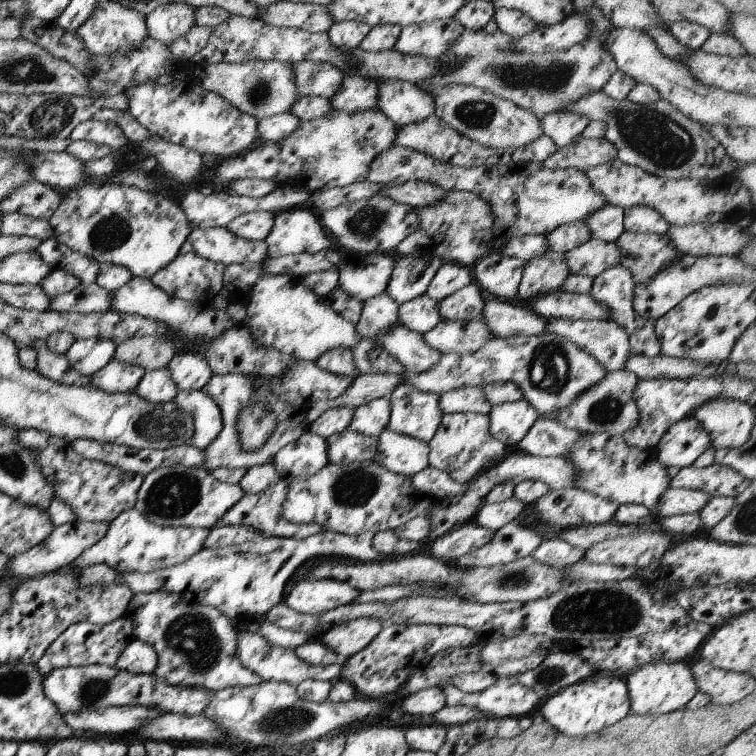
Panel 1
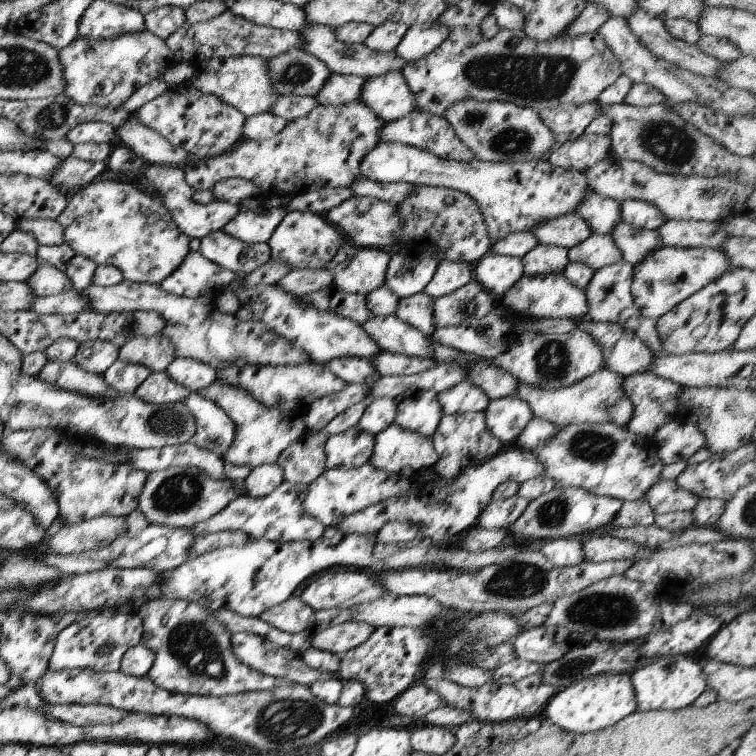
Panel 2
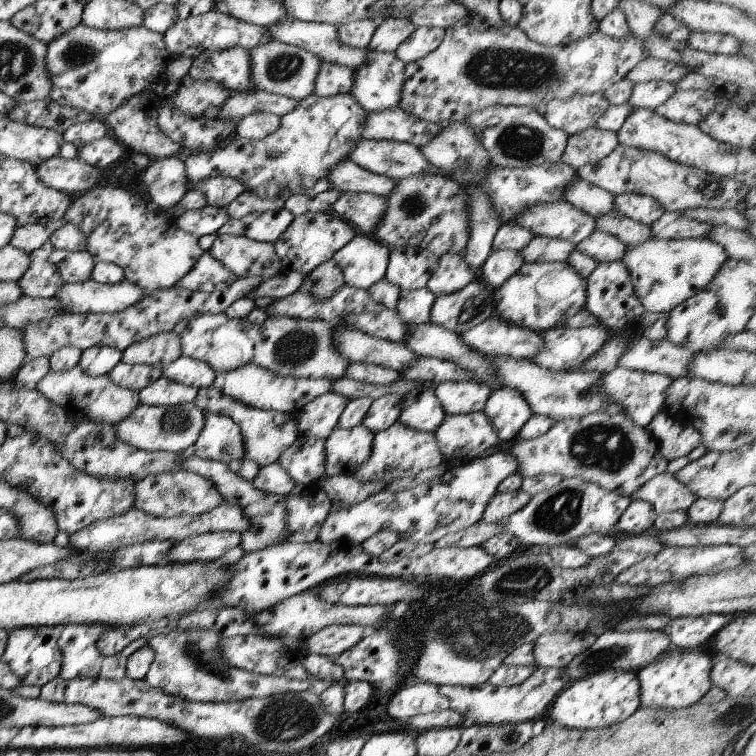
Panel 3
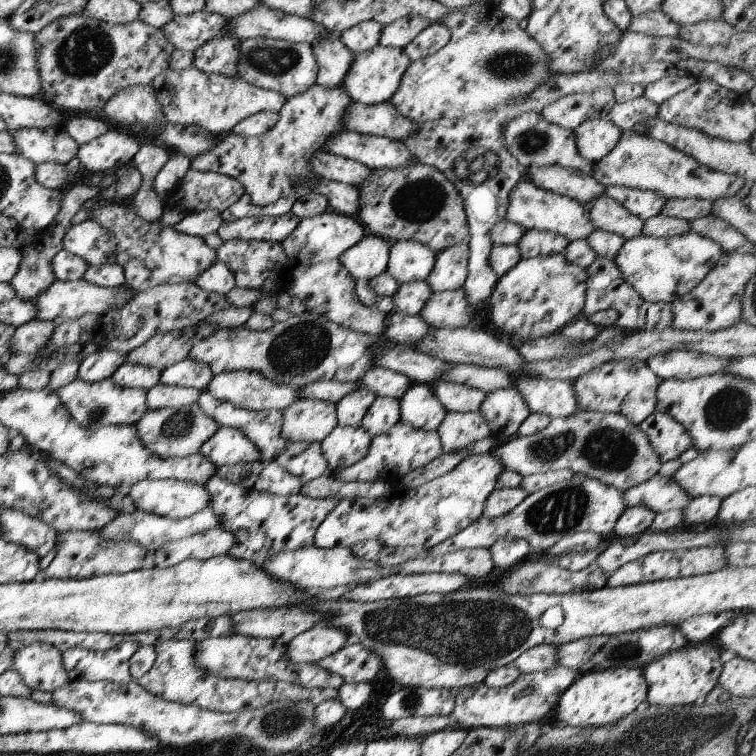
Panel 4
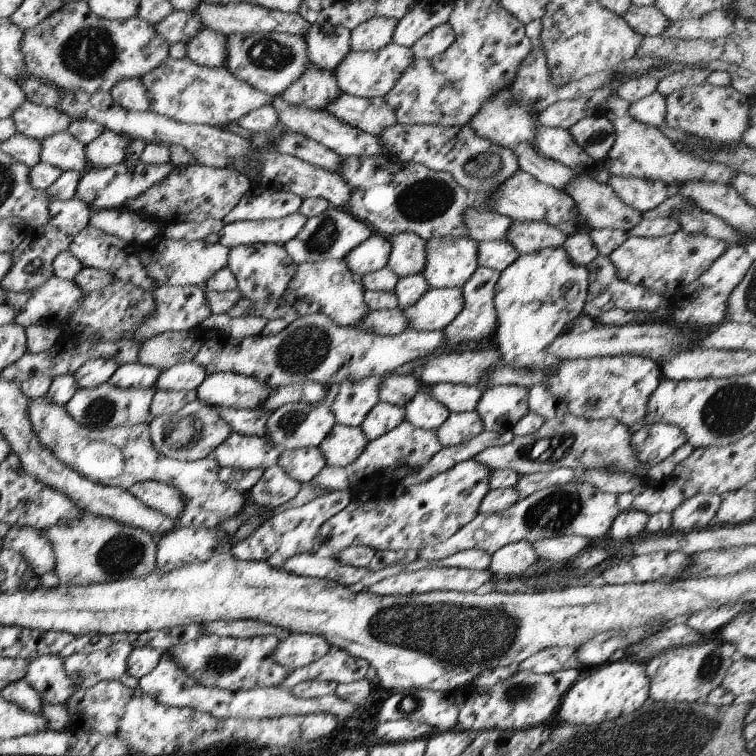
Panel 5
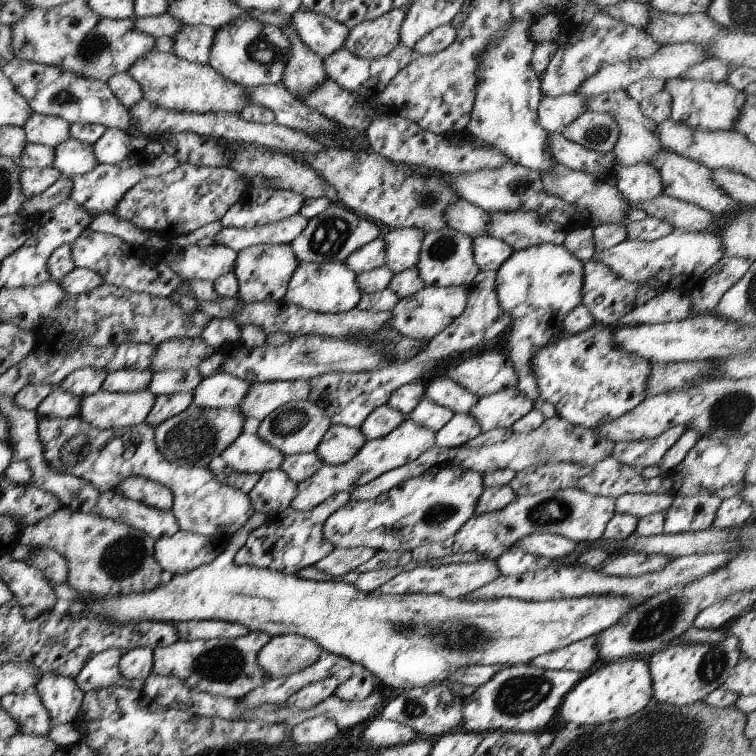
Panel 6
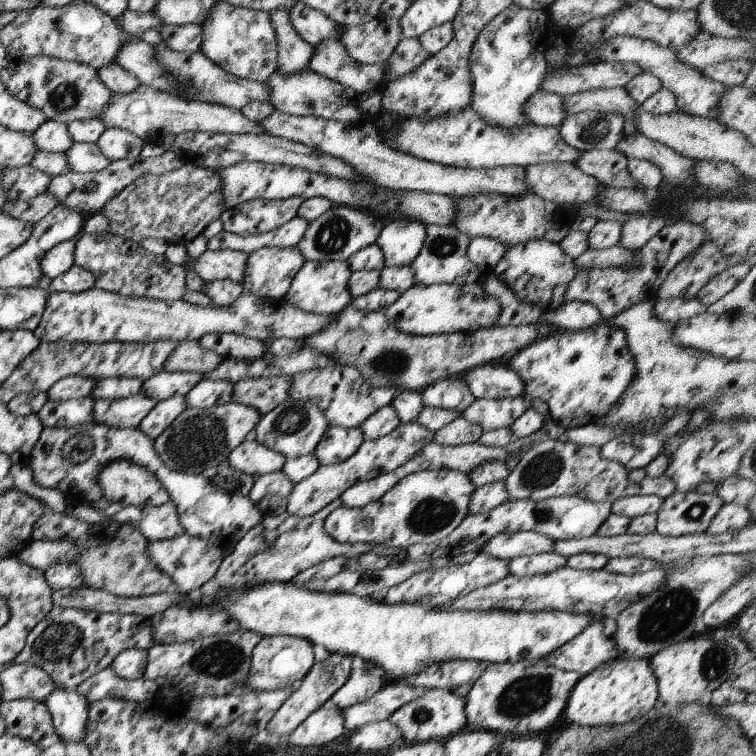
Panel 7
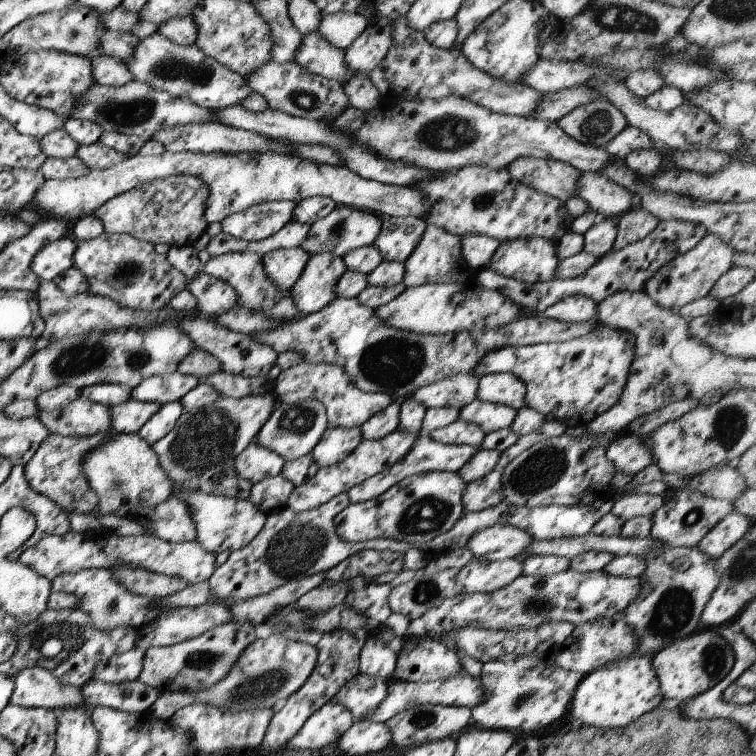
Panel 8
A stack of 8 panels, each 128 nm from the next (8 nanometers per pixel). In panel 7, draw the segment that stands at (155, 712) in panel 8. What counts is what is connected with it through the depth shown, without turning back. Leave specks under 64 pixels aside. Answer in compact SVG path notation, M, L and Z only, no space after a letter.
M271 635L261 637L253 647L249 657L248 668L243 688L253 692L280 691L298 683L309 671L313 664L313 644L307 639L289 635Z

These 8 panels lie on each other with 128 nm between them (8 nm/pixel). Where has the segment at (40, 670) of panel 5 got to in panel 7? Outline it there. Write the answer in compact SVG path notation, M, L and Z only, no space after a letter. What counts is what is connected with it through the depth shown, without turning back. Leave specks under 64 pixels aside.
M56 686L56 689L46 696L43 704L49 711L53 728L61 742L82 742L89 705L84 696L76 691Z

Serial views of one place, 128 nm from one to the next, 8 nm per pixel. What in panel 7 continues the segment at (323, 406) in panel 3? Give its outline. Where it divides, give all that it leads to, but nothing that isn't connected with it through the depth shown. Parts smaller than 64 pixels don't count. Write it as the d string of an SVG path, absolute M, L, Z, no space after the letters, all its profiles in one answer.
M289 397L260 416L258 423L254 426L255 440L263 446L281 453L285 459L291 459L312 452L327 427L323 413L313 402L298 401Z

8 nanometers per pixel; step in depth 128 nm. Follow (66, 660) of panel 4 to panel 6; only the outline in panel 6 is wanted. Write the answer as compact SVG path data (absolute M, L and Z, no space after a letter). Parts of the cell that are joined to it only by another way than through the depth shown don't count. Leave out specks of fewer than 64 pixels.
M107 649L93 655L74 678L77 688L84 694L87 691L121 684L122 674L119 672L118 662L122 654L123 651Z

